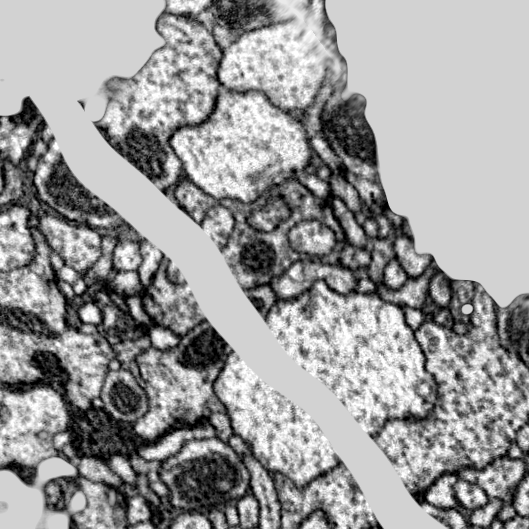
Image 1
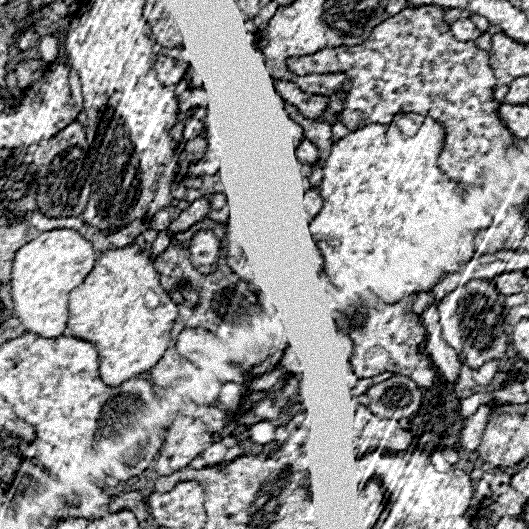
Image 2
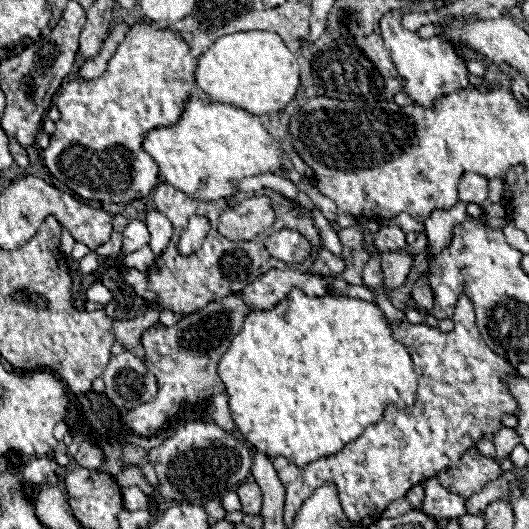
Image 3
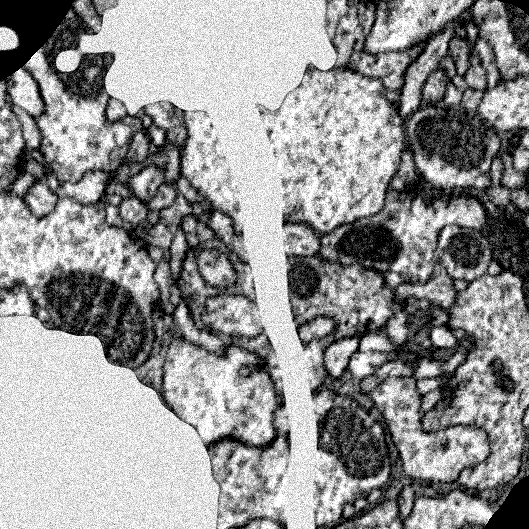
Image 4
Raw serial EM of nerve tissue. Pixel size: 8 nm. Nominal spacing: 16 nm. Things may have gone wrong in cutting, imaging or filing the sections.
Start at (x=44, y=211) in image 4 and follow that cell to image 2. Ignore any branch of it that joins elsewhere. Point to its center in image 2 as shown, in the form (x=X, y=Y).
(x=167, y=69)

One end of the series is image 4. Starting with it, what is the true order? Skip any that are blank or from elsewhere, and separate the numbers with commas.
4, 3, 1, 2

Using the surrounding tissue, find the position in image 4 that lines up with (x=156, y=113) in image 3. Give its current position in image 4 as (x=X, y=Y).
(x=237, y=455)

